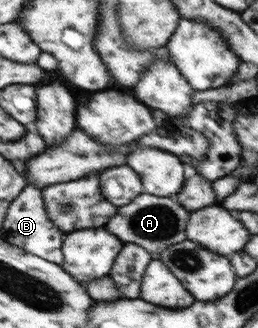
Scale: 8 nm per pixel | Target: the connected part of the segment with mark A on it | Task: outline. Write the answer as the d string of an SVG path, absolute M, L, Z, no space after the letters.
M140 194L134 202L117 208L112 220L105 224L106 231L114 234L122 243L131 243L152 253L161 253L170 246L182 243L186 239L186 225L190 211L178 204L172 197L160 198L150 194Z

